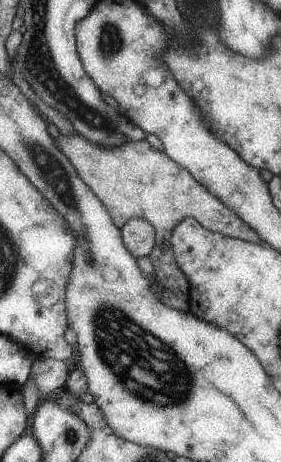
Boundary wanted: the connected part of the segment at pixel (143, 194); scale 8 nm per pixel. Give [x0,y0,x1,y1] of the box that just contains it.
[57,133,265,294]

